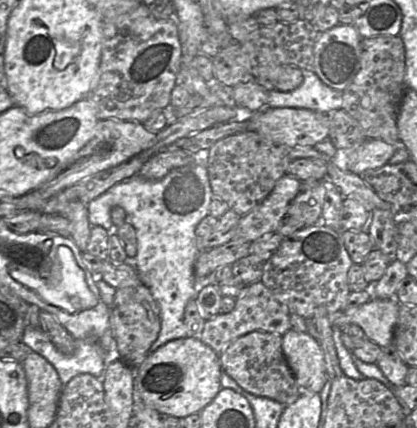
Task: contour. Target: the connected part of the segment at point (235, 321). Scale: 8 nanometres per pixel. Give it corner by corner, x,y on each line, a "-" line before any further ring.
257,281
244,287
231,312
220,313
212,320
205,321
200,340
220,355
237,338
254,331
283,336
291,329
290,315
288,308
262,282

